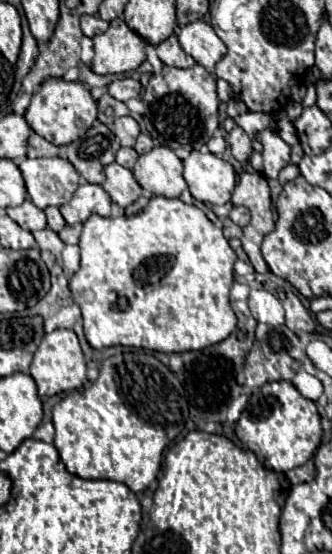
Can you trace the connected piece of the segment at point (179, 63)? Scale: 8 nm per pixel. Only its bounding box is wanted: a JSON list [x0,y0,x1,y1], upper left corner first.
[156,35,196,67]

